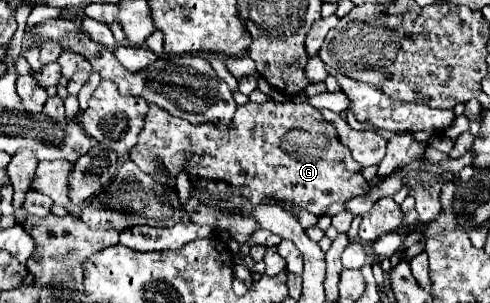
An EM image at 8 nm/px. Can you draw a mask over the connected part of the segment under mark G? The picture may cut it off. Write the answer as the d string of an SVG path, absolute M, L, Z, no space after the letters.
M265 102L265 104L245 104L235 112L231 126L223 124L201 124L193 126L183 118L167 114L163 108L151 104L145 126L139 134L139 142L131 150L131 160L143 170L151 172L155 158L161 158L169 174L175 178L179 170L187 172L193 188L199 192L211 192L219 198L245 196L253 204L263 202L265 196L275 196L285 202L285 206L301 206L313 214L323 214L331 202L347 202L349 198L367 194L371 190L369 182L361 174L361 166L351 158L349 150L339 144L335 126L327 122L319 108L309 102Z

